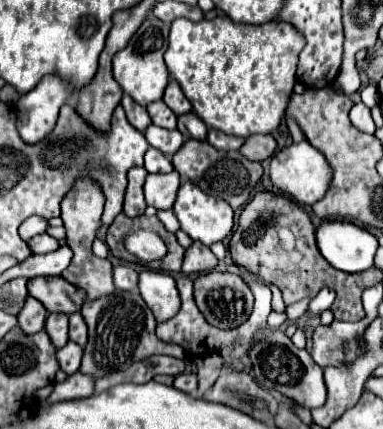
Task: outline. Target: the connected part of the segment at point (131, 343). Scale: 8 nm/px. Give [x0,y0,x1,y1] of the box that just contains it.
[80,292,186,378]

